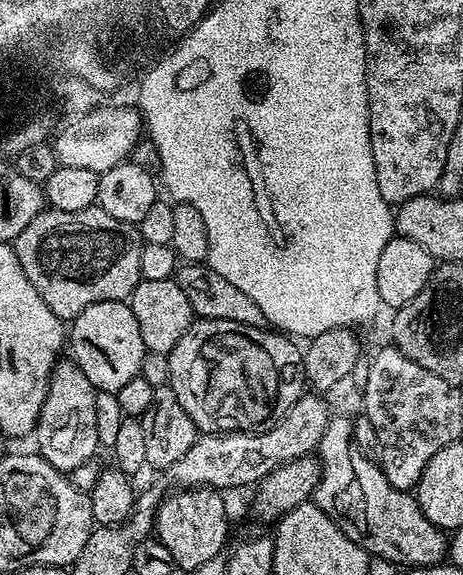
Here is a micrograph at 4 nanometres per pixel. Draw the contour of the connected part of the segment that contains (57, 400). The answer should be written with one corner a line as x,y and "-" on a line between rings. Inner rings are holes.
60,360
48,380
48,395
40,409
40,419
36,421
35,449
54,469
71,472
80,465
93,461
96,450
101,449
98,440
98,423
94,400
98,391
86,380
86,376
71,360
-
56,417
56,418
52,418

